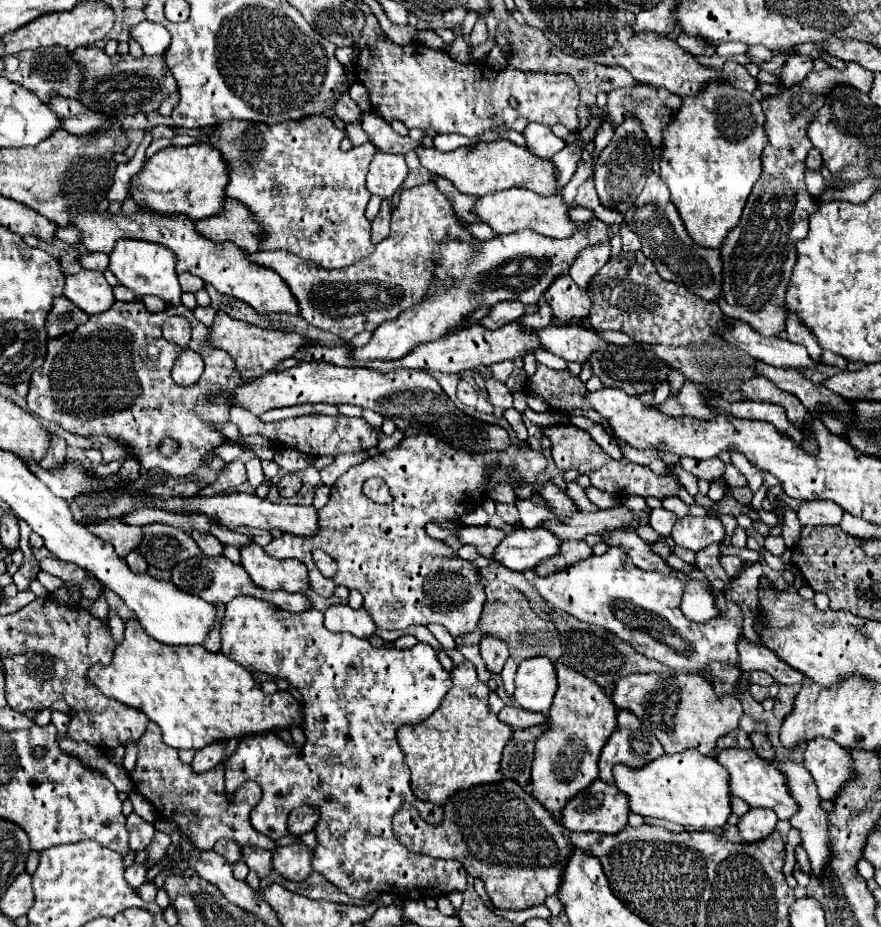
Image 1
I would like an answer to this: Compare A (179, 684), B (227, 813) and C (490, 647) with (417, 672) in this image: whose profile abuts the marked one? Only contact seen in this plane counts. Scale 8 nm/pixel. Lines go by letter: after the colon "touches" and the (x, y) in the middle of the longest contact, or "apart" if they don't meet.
A: touches (236, 662)
B: touches (252, 806)
C: apart

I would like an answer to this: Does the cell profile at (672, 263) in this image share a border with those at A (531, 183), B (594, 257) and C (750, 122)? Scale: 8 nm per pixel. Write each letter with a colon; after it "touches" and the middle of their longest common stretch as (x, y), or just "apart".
A: apart
B: apart
C: touches (681, 217)

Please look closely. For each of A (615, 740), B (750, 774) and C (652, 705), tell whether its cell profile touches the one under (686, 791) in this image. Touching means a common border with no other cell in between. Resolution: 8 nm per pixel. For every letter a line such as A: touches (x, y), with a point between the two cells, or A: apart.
A: touches (631, 767)
B: touches (728, 773)
C: touches (687, 749)

